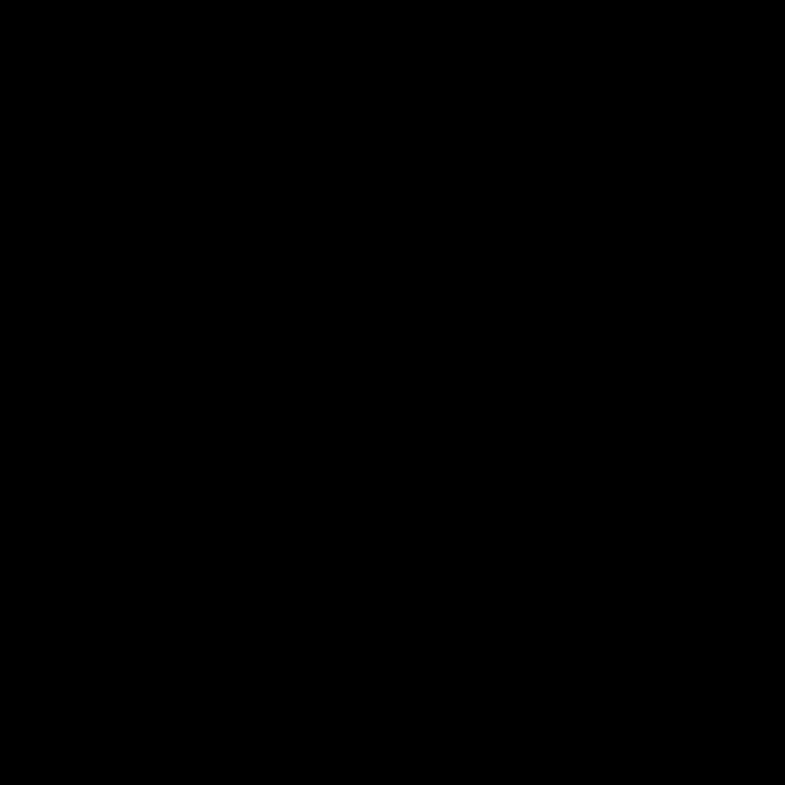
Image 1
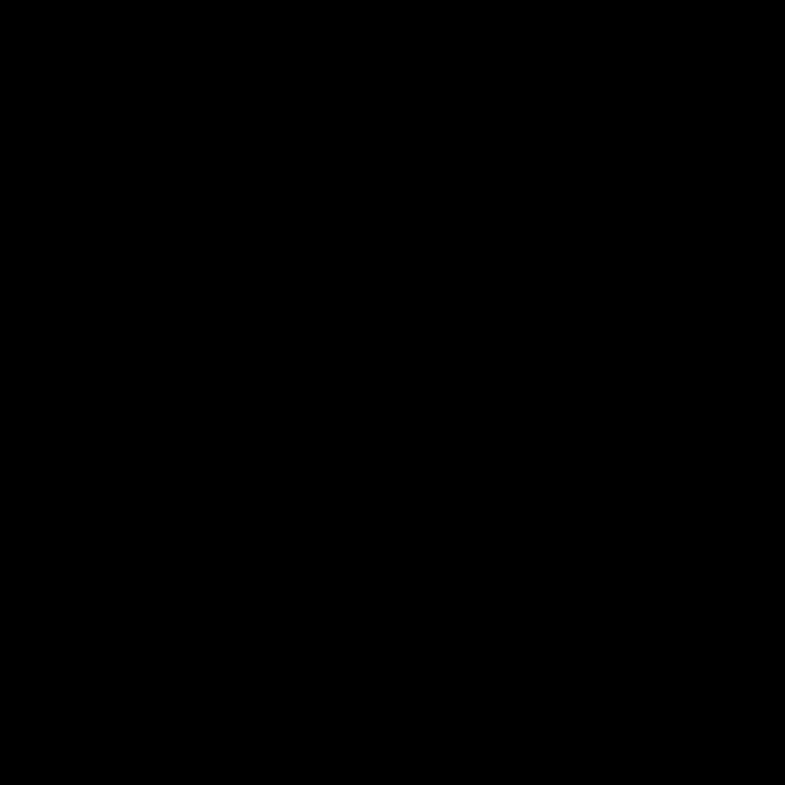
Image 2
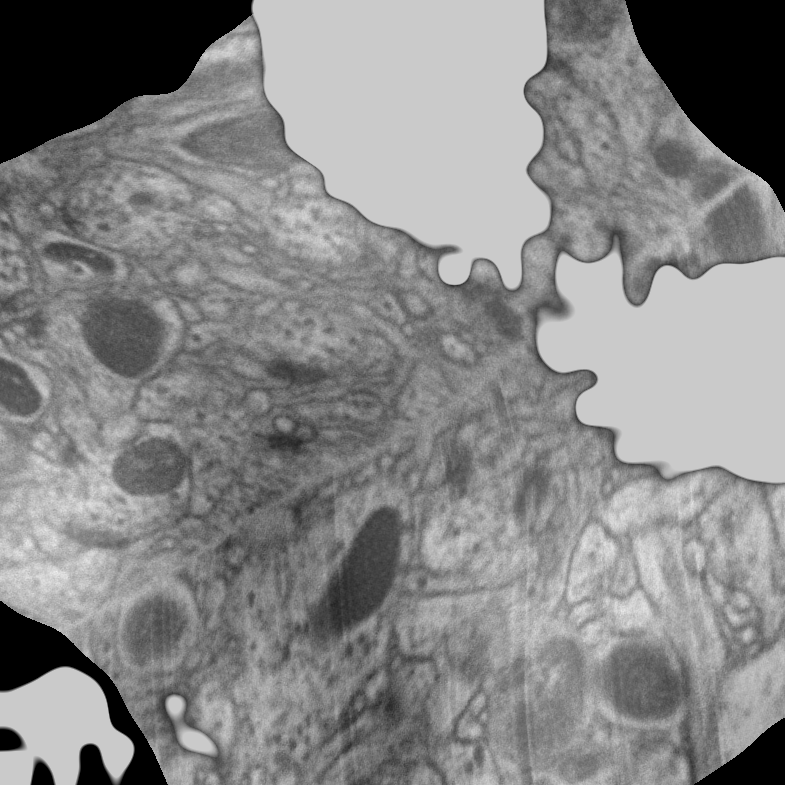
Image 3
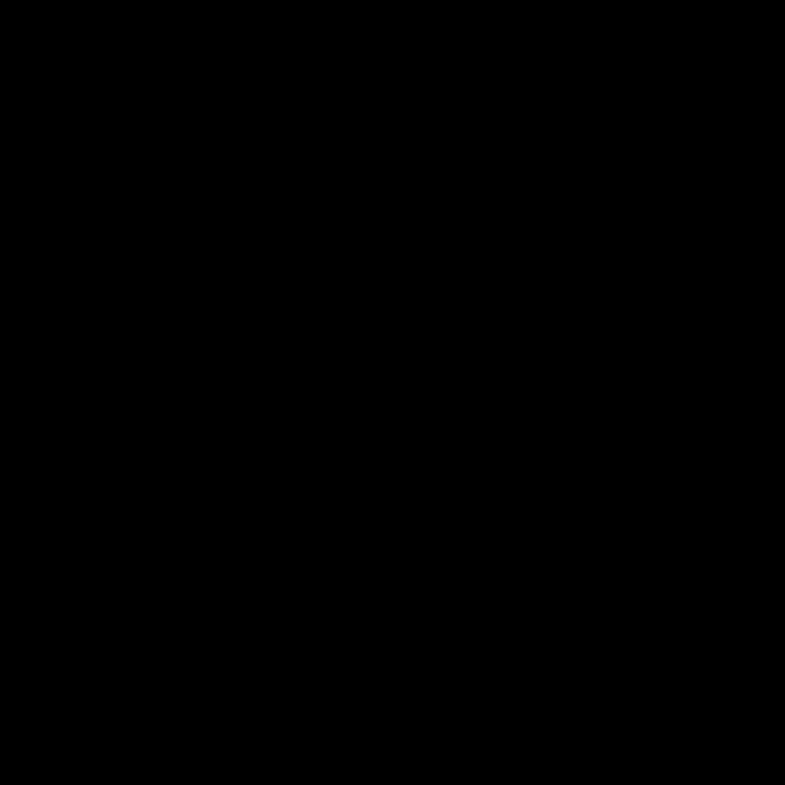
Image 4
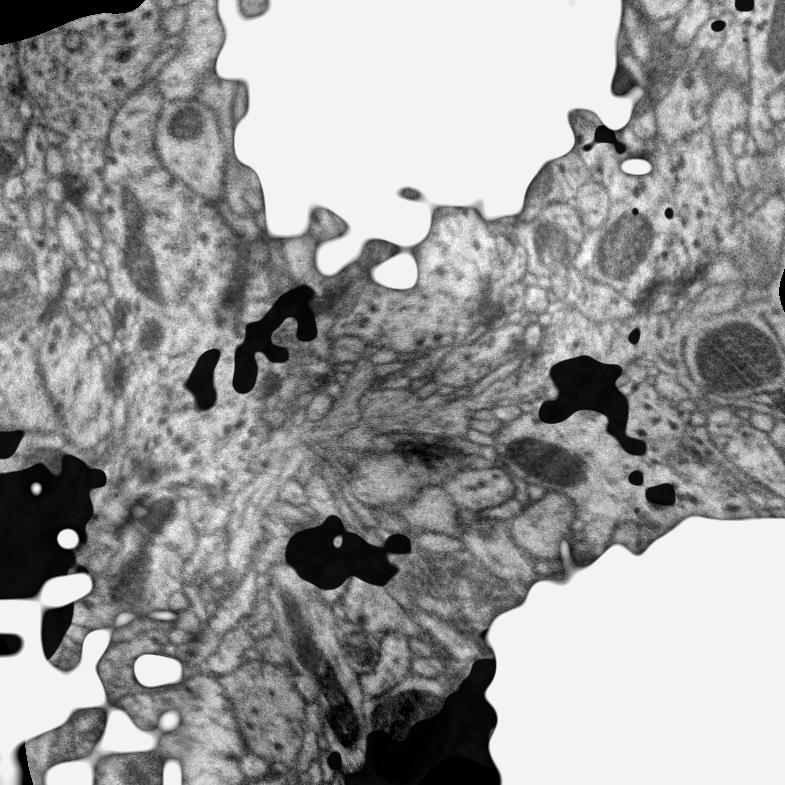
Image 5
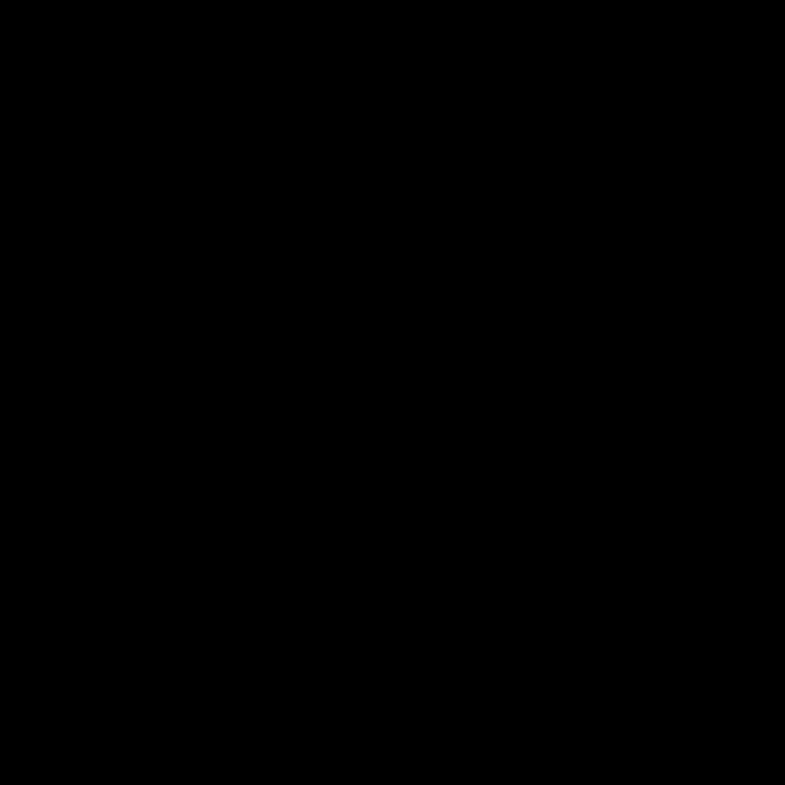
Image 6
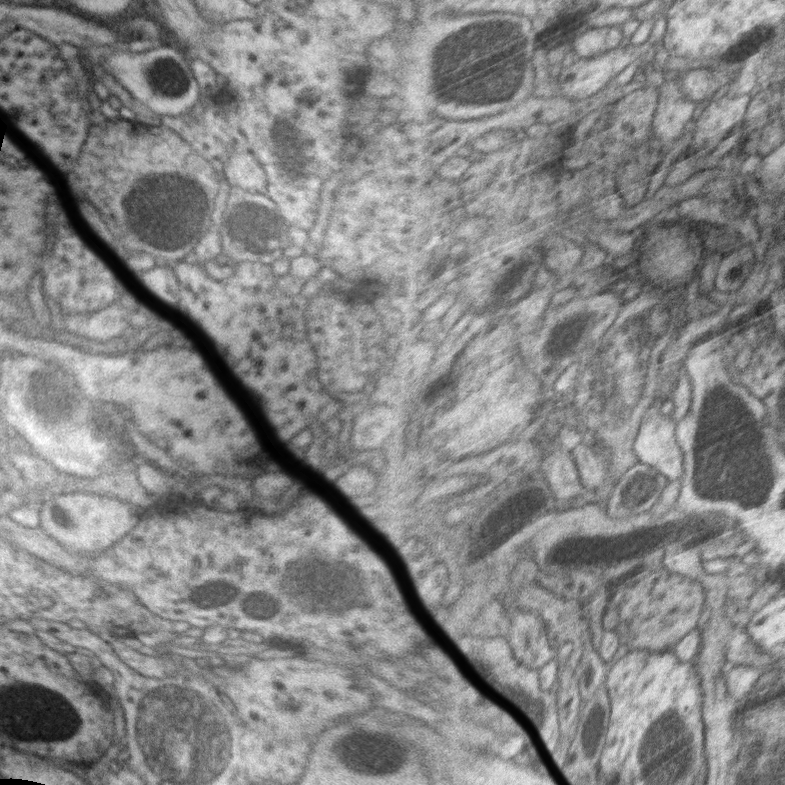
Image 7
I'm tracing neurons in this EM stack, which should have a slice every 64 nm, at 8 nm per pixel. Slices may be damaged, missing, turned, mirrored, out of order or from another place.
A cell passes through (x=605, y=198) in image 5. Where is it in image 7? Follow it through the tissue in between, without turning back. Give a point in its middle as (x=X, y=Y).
(x=245, y=172)

